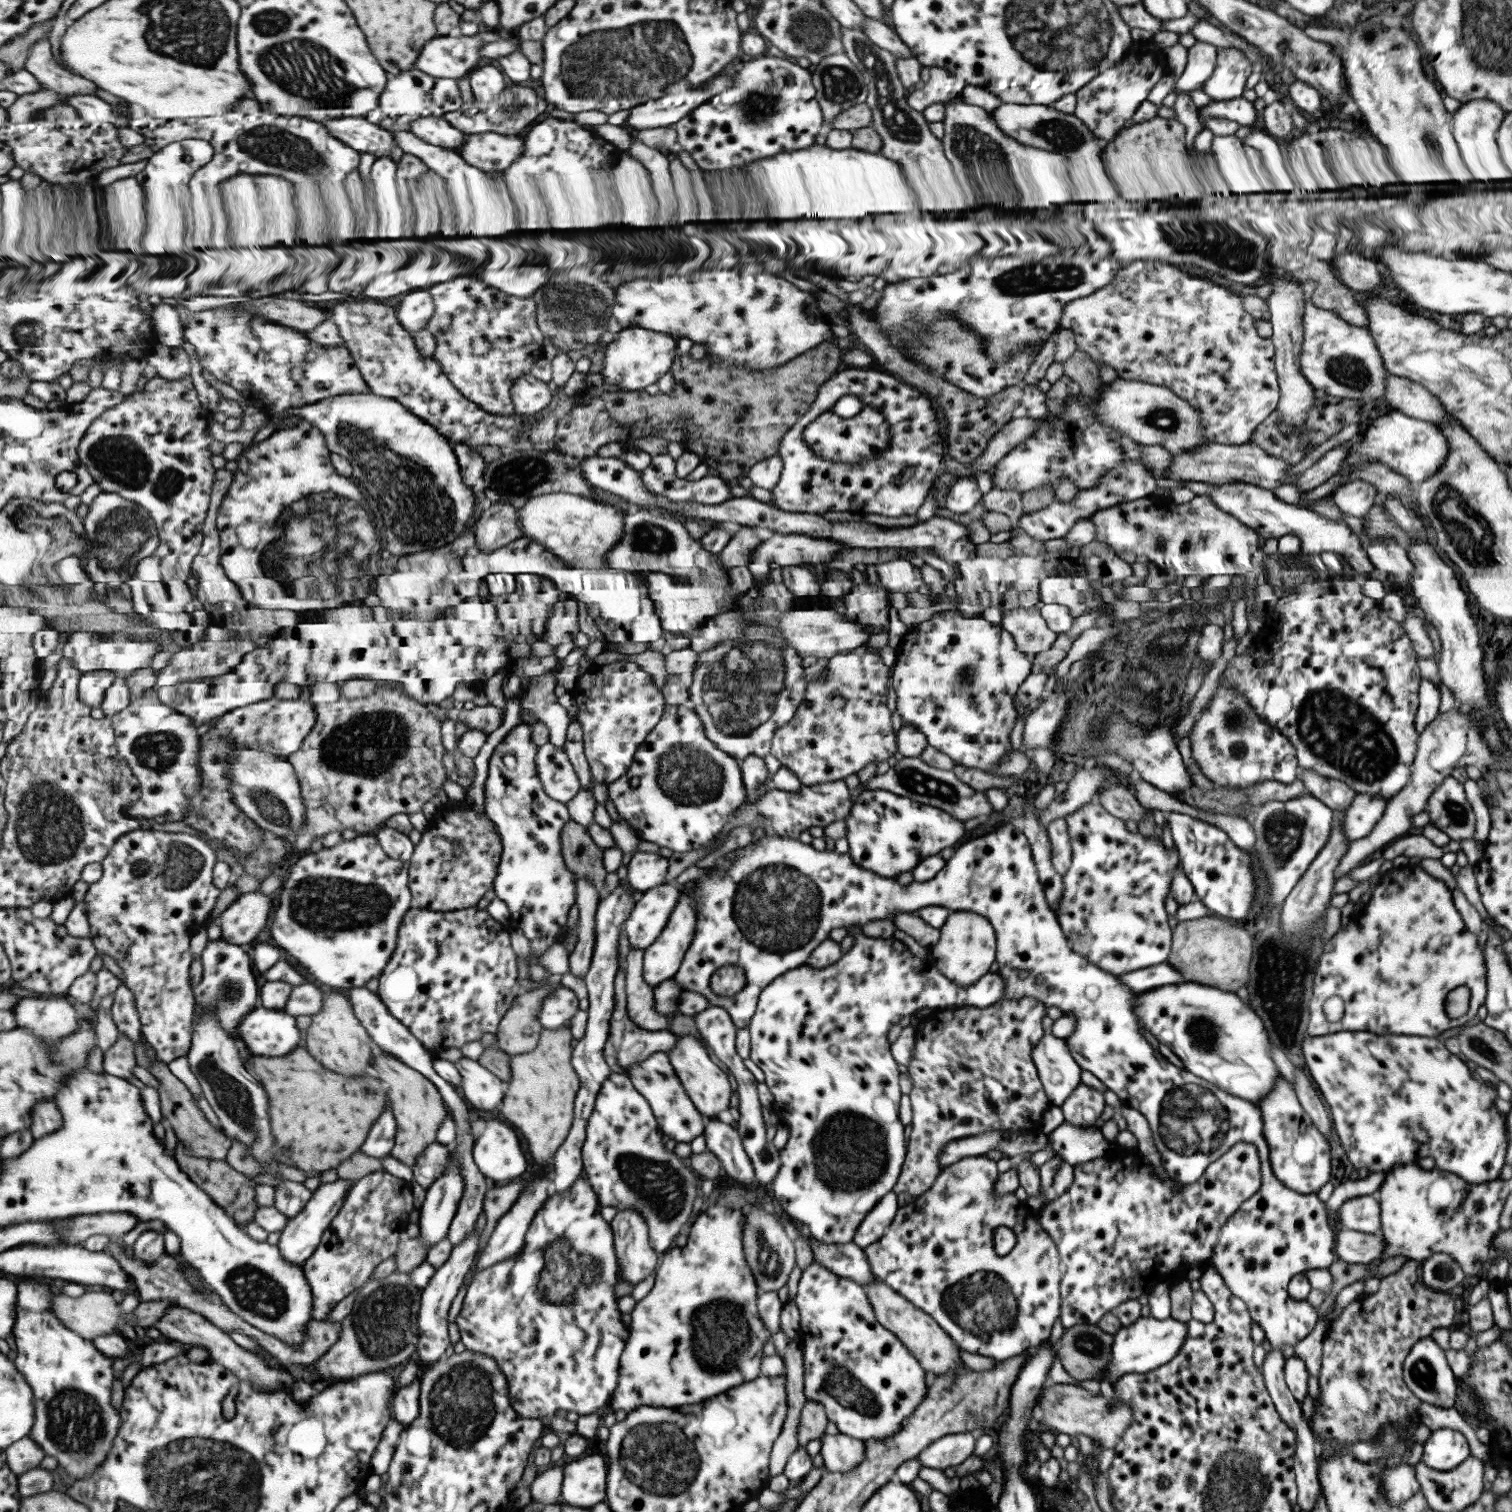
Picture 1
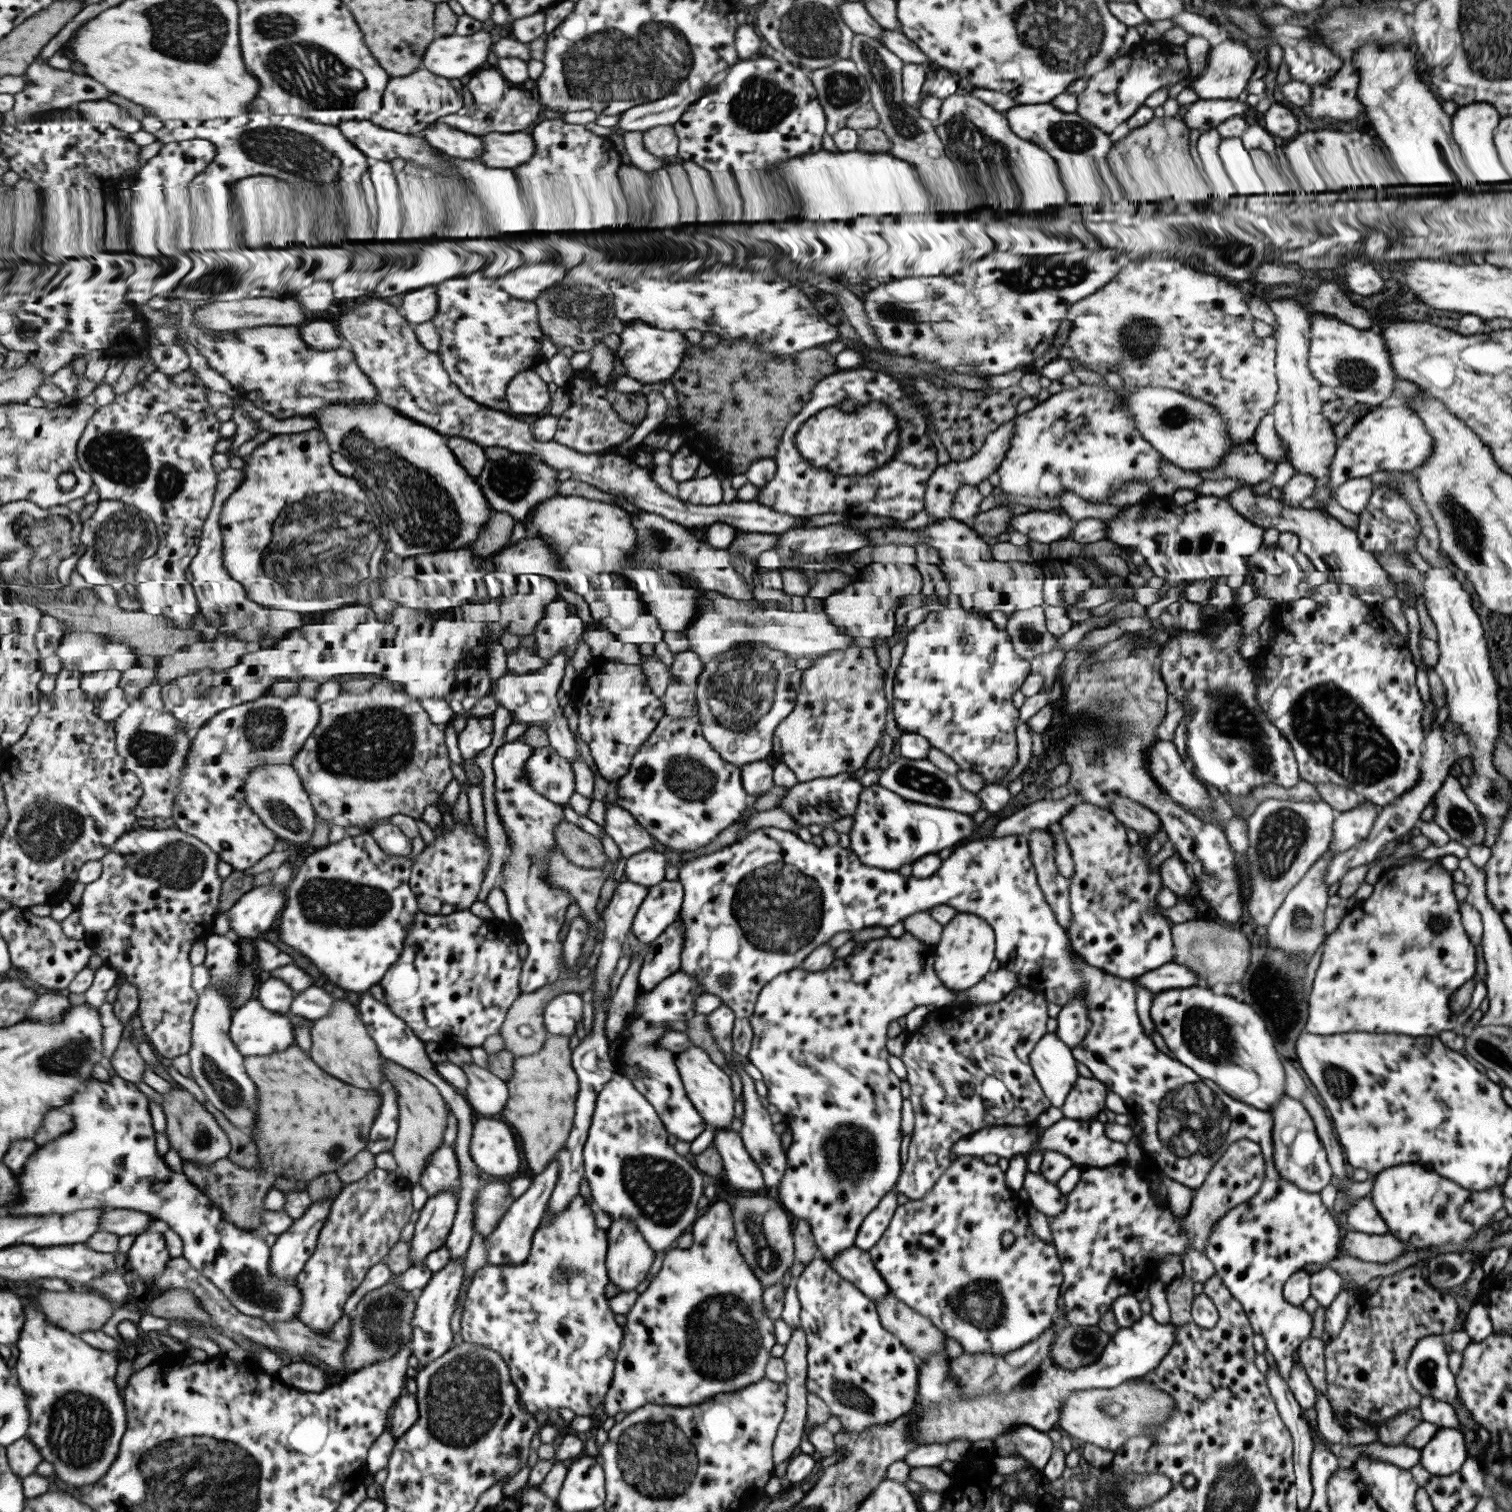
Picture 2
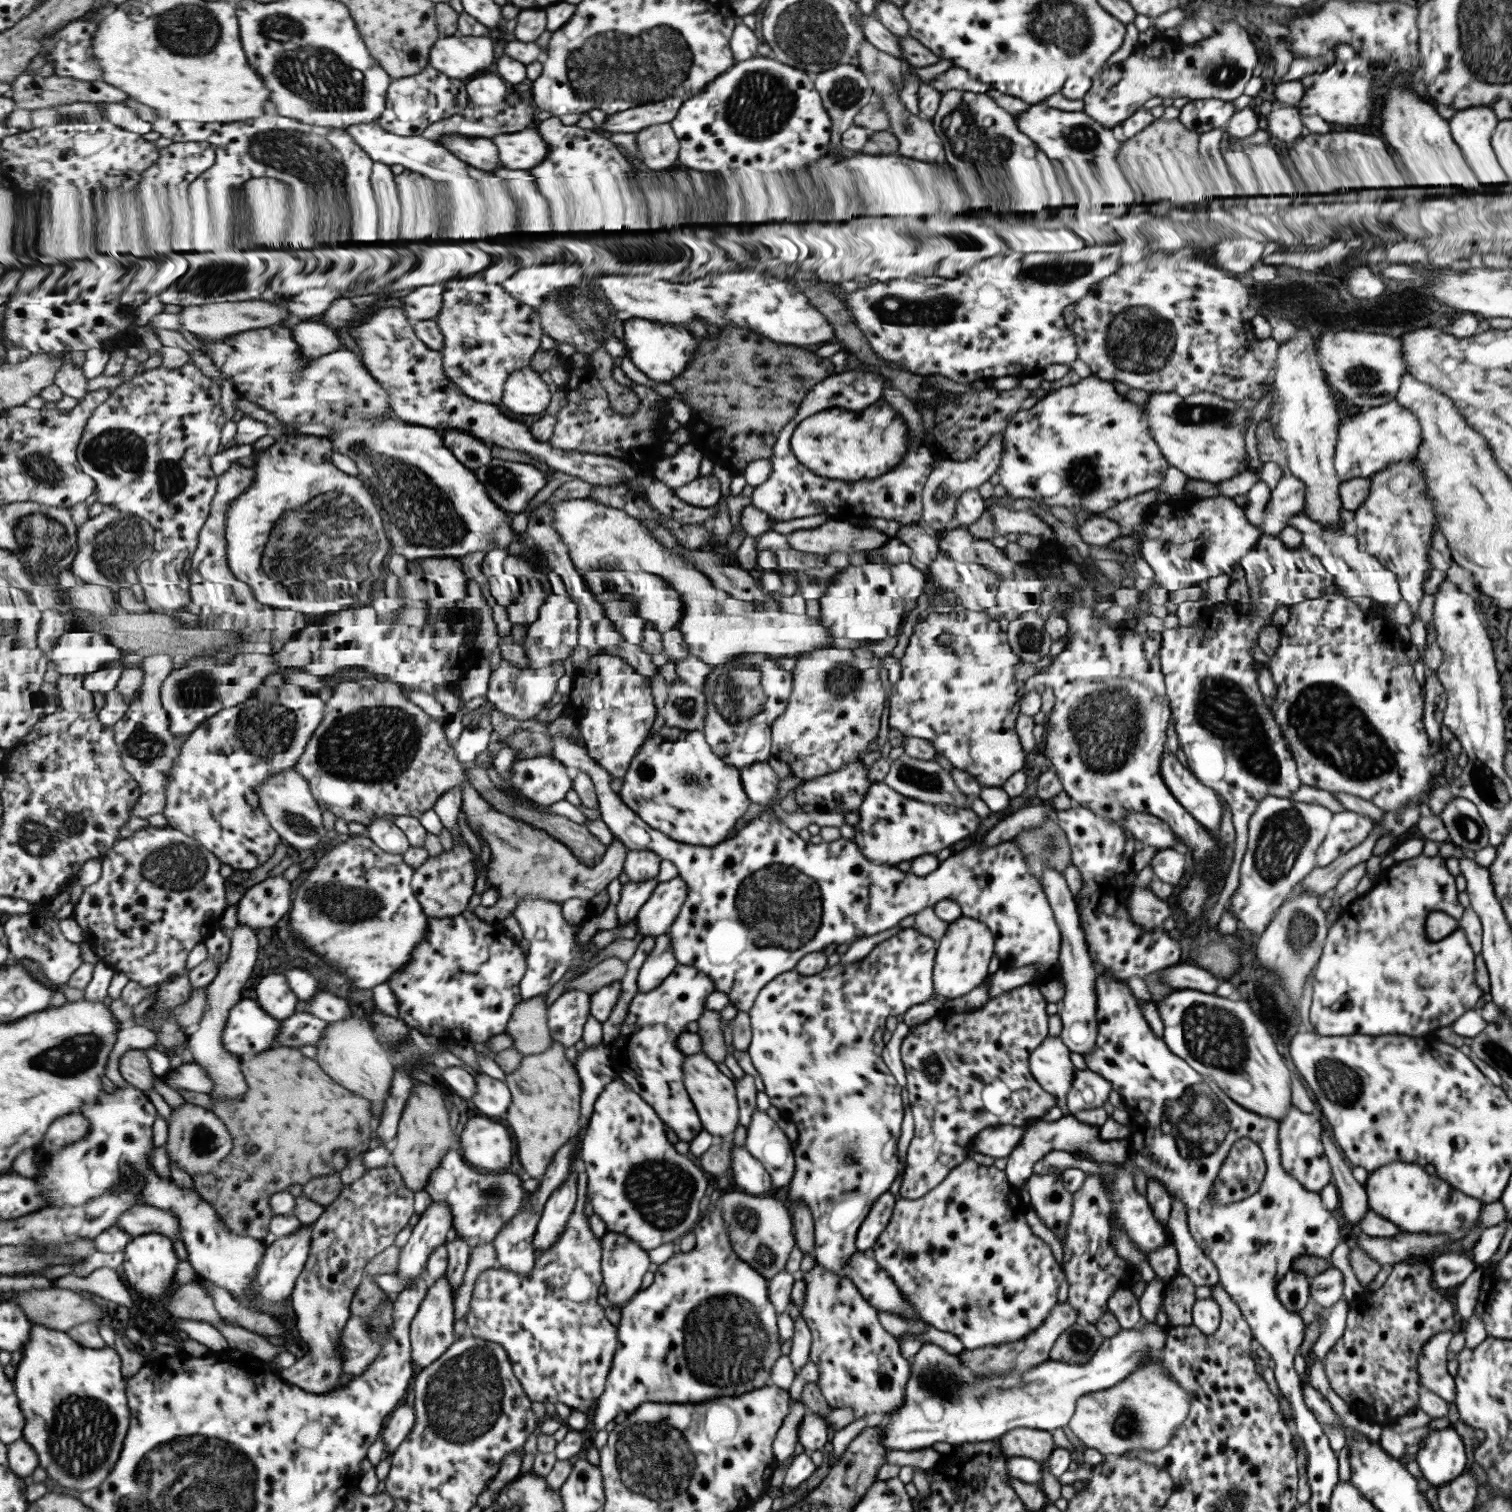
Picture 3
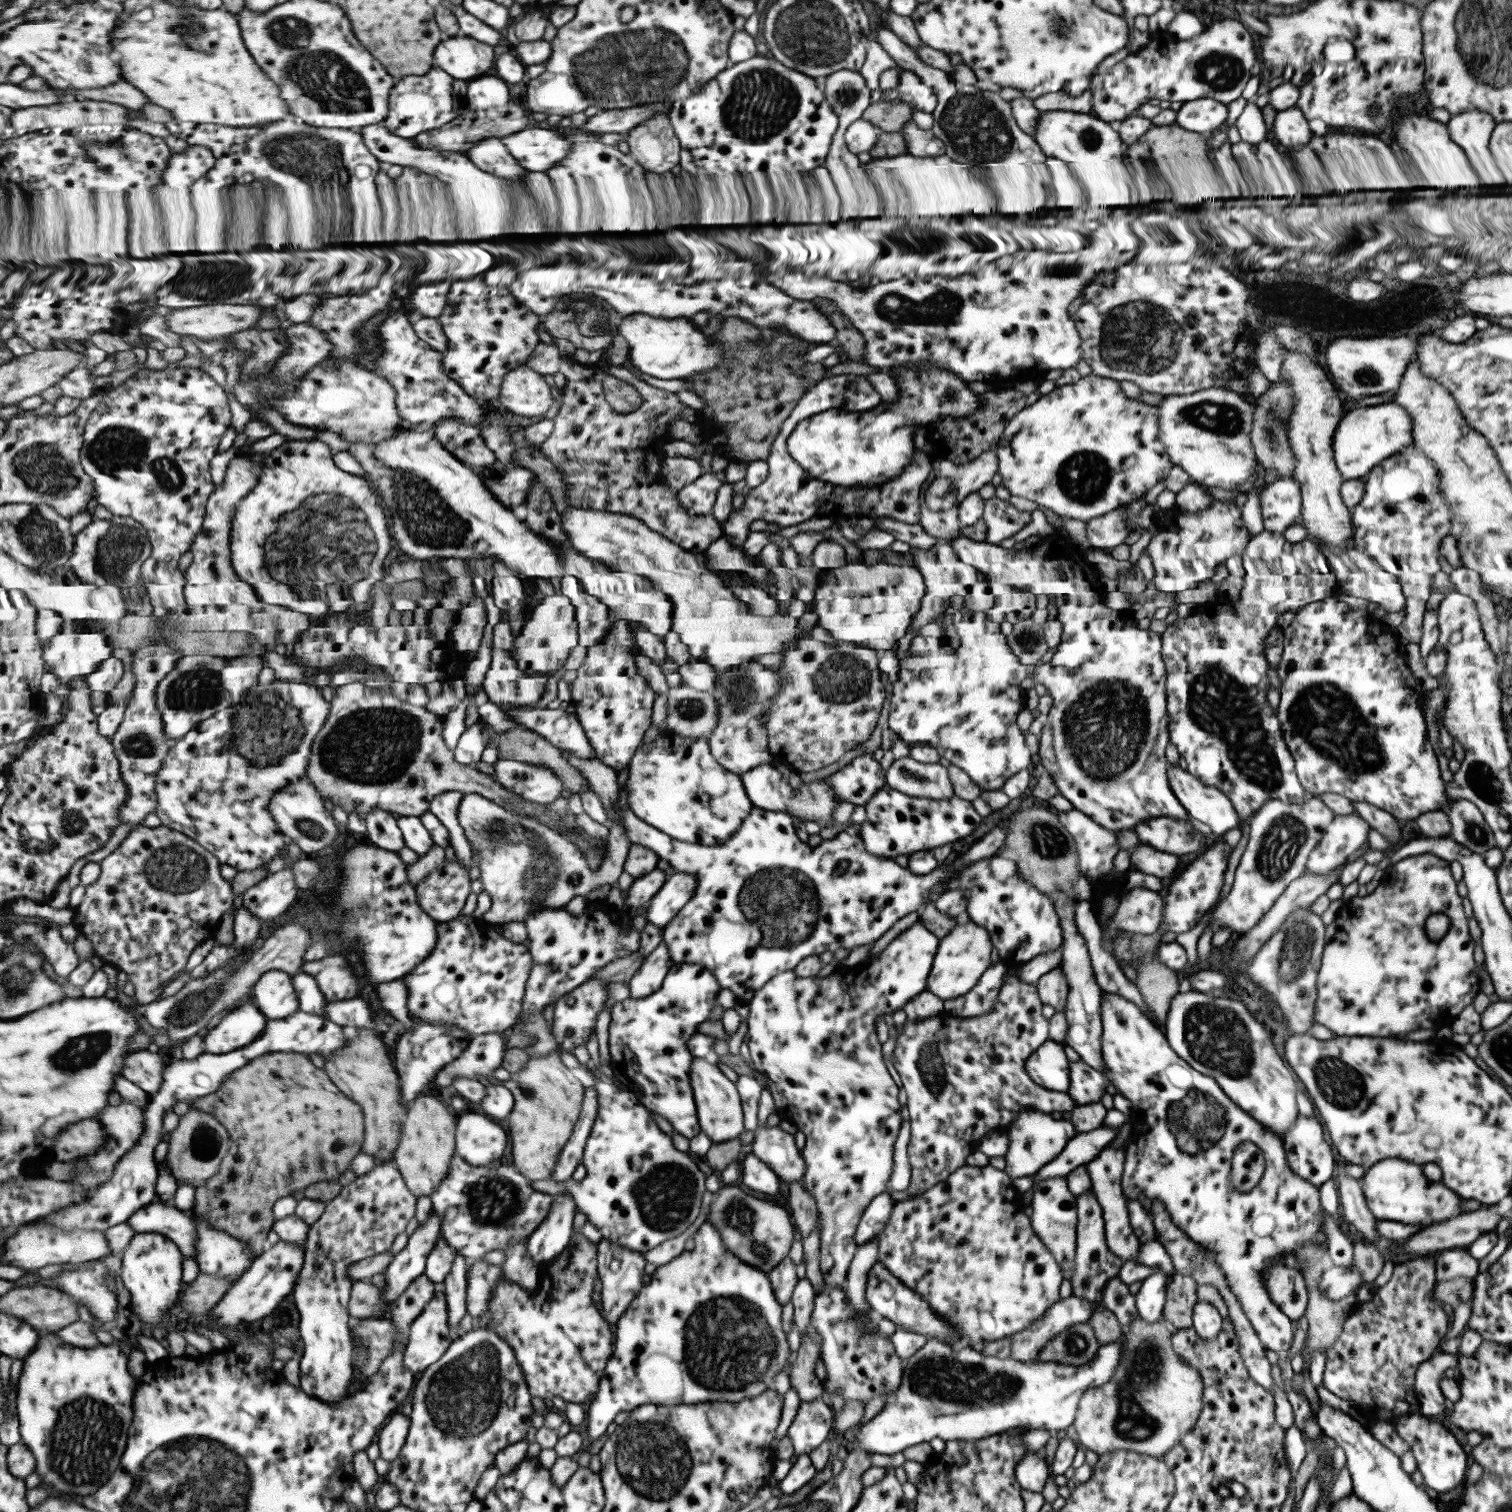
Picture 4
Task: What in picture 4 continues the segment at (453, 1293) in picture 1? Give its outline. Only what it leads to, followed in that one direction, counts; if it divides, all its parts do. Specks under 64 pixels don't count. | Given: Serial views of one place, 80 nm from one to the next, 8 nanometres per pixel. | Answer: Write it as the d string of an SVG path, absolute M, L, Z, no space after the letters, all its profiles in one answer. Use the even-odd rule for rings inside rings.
M442 1285L438 1286L437 1294L426 1304L425 1310L412 1322L410 1326L410 1341L406 1346L404 1363L415 1377L433 1367L447 1349L454 1342L455 1335L450 1327L450 1308L448 1307L447 1295Z

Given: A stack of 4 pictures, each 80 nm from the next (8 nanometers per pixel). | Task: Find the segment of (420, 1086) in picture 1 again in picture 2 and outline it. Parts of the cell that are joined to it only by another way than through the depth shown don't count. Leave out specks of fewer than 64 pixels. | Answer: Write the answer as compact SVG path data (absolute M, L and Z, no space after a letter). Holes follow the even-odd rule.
M386 1060L386 1080L396 1088L400 1108L400 1127L395 1147L391 1150L399 1166L398 1172L413 1184L421 1185L423 1172L437 1149L443 1148L443 1134L447 1128L450 1109L442 1092L424 1076L405 1068L403 1065Z

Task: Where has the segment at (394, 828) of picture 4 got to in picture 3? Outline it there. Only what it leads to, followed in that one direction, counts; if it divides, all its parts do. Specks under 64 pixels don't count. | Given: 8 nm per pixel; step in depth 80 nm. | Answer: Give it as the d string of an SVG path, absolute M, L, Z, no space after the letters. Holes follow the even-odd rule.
M392 817L376 818L369 826L367 836L371 837L382 849L395 854L405 854L412 844L402 828L399 828Z

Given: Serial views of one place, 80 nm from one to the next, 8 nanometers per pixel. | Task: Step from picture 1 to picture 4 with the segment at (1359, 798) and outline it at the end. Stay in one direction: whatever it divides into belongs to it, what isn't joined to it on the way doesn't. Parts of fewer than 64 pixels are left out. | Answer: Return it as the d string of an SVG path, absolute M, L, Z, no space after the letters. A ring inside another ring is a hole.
M1335 815L1321 840L1309 852L1303 873L1322 875L1334 873L1346 858L1367 843L1370 826L1358 815Z

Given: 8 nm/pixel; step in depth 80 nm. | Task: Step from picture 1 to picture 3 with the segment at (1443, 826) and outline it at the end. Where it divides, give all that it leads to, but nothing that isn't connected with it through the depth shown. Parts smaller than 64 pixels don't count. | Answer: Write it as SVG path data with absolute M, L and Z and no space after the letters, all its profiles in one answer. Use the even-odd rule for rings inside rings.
M1451 798L1439 814L1448 841L1461 849L1479 850L1489 845L1487 829L1476 807L1465 798Z

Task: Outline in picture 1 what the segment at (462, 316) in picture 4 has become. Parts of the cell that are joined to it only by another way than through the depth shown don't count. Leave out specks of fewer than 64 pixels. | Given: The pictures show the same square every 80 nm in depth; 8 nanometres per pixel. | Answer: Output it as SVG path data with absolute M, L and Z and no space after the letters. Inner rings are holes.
M471 273L461 277L455 277L445 282L440 282L432 286L428 291L433 295L436 306L435 312L429 321L428 330L433 333L437 339L437 348L434 357L442 364L443 372L448 375L450 381L471 401L476 402L483 410L486 410L493 416L502 416L502 418L519 417L516 412L512 388L514 382L522 376L529 374L534 364L543 358L545 354L546 338L538 324L538 303L532 297L522 299L510 293L503 292L493 285L487 284L478 279L478 273Z

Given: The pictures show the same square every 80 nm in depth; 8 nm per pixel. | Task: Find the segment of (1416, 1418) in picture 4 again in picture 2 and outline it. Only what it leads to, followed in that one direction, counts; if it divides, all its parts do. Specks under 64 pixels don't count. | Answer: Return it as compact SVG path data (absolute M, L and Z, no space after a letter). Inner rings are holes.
M1438 1428L1420 1448L1418 1463L1429 1474L1445 1476L1458 1471L1467 1457L1461 1432L1457 1429Z

